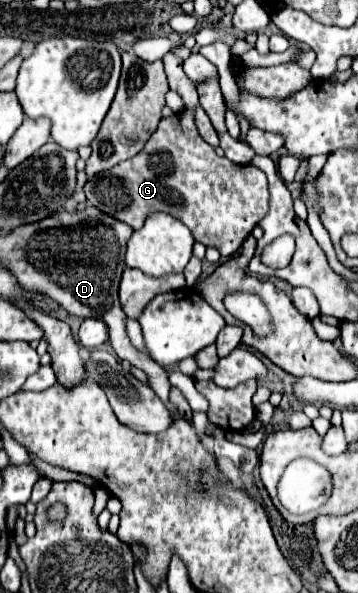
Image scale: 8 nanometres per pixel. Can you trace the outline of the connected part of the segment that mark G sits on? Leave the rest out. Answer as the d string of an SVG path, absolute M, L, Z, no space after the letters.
M168 52L162 60L170 88L184 100L184 112L162 118L158 130L134 158L88 178L84 186L86 198L92 206L126 222L134 230L144 226L146 216L166 212L184 222L192 230L196 242L214 246L222 256L232 256L266 214L266 176L250 164L238 166L228 158L220 158L214 148L200 138L192 114L194 106L198 106L196 84L184 74L180 58Z

